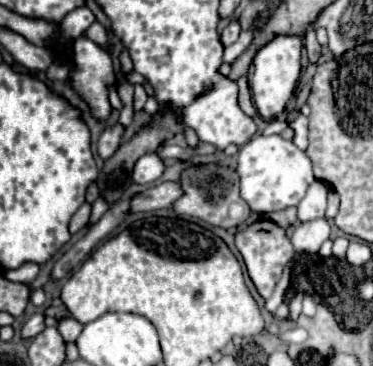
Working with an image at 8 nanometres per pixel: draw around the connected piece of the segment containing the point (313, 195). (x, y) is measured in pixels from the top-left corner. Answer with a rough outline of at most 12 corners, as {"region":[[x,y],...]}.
{"region":[[313,182],[299,202],[299,220],[325,216],[329,190]]}

